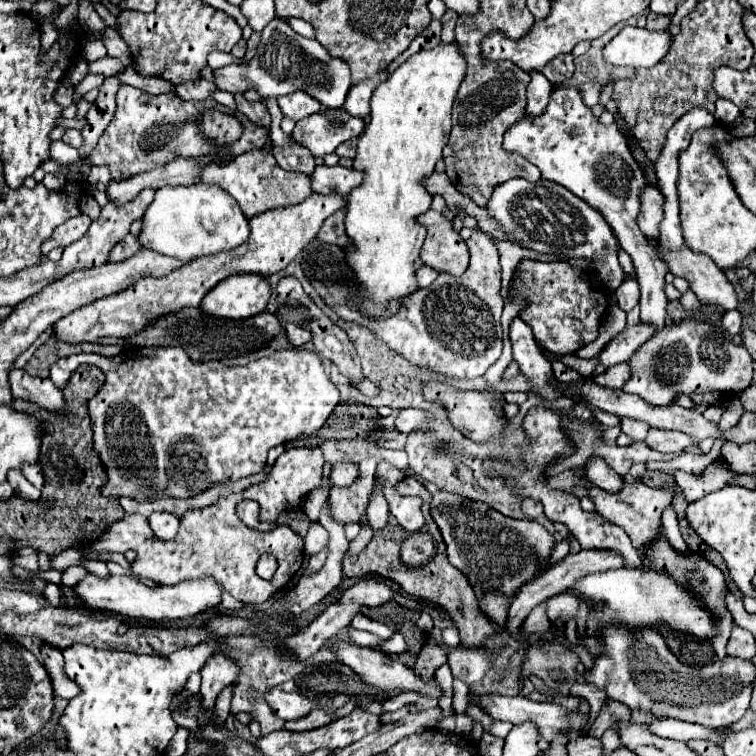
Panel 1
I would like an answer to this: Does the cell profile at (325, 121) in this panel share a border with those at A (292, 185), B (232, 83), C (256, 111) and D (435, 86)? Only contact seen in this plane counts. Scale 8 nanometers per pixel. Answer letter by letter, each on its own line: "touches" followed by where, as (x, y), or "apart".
A: apart
B: touches (332, 108)
C: apart
D: touches (363, 129)

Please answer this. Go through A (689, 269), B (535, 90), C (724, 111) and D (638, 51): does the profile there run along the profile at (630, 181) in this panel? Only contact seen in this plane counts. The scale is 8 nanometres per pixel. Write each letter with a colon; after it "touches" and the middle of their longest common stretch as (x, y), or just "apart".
A: touches (661, 256)
B: touches (545, 107)
C: apart
D: apart

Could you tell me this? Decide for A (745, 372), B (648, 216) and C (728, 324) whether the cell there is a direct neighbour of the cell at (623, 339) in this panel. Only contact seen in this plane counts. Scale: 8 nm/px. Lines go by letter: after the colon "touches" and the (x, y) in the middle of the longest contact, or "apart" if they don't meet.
A: touches (640, 348)
B: apart
C: apart

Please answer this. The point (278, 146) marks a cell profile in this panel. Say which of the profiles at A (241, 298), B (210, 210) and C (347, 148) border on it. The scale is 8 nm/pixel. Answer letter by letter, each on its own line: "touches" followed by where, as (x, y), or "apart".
A: apart
B: apart
C: apart

